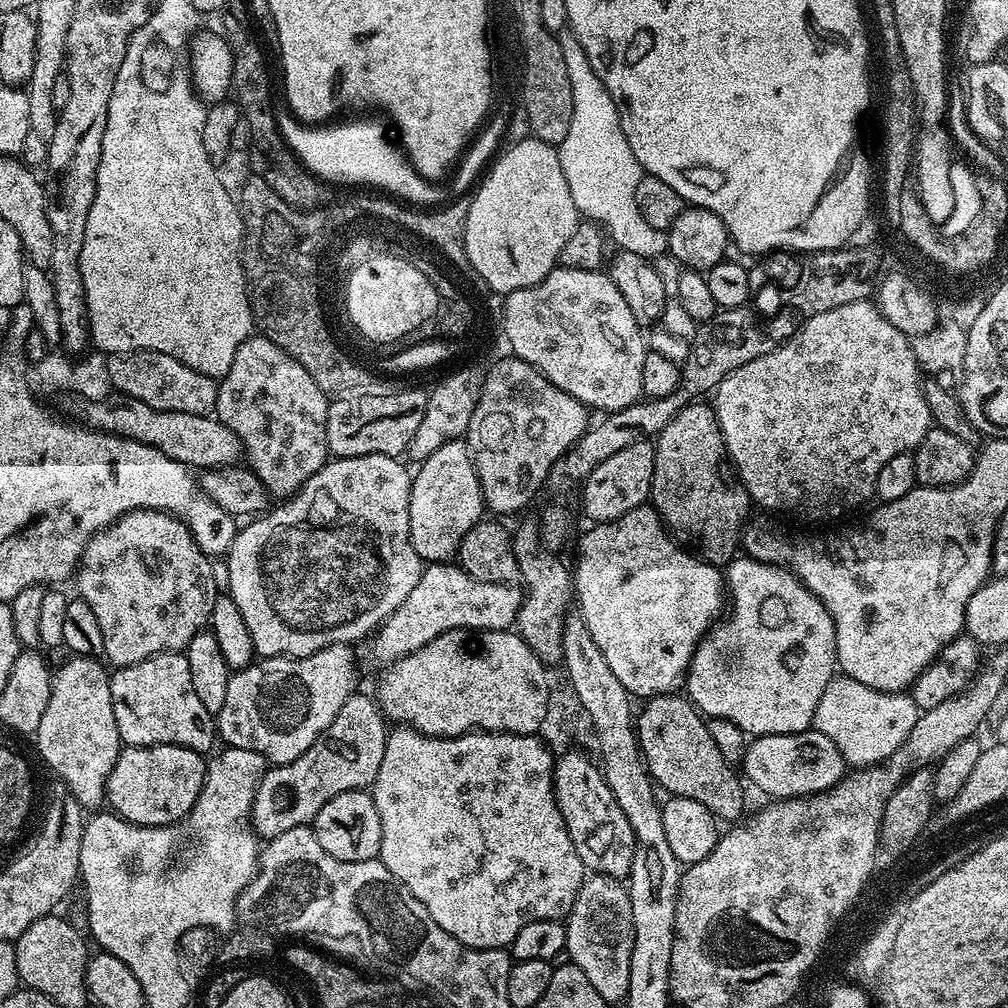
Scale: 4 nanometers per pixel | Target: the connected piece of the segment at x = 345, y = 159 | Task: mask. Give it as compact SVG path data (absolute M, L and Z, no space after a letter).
M291 114L281 115L278 120L278 132L284 135L284 140L293 148L294 156L305 169L317 178L328 180L341 180L344 184L369 184L369 189L381 188L381 193L392 198L399 198L412 206L428 206L432 200L433 181L421 176L413 166L412 161L402 151L401 145L384 133L380 124L372 120L352 120L349 124L336 124L331 126L305 126Z

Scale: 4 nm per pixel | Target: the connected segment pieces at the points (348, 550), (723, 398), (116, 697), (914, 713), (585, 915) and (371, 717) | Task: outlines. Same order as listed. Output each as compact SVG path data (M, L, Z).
M382 454L329 459L324 467L318 469L302 485L295 496L277 503L280 504L277 508L275 505L259 518L253 519L245 528L237 531L236 537L232 540L232 547L226 553L228 559L226 592L227 595L232 596L234 604L238 606L238 612L242 614L250 638L253 640L253 653L257 657L309 656L335 644L355 645L355 640L363 641L369 634L375 633L384 623L385 618L394 610L398 610L402 602L406 602L406 594L410 594L410 590L418 586L418 578L424 572L426 564L410 542L410 494L413 473L407 472L400 463L397 457Z
M871 299L850 301L848 305L837 309L826 310L825 313L814 314L805 319L780 345L781 348L768 350L763 355L754 357L740 368L725 377L714 389L714 407L720 423L720 433L724 439L724 451L727 459L734 465L734 471L749 494L753 505L761 504L772 512L793 512L804 520L824 520L828 512L840 516L859 504L872 500L878 481L878 472L890 462L895 455L911 453L922 442L922 438L933 427L930 406L924 397L922 369L913 352L913 341L905 336L898 326L891 324L880 312L879 307Z
M183 651L159 652L137 664L116 668L110 676L110 698L114 702L114 722L118 722L118 734L125 745L149 748L155 744L177 744L208 754L213 751L212 743L217 743L214 717L206 710L206 706L202 706L198 694L194 694L194 682L190 682L190 662Z
M840 674L827 684L822 698L819 699L813 729L826 734L838 746L839 752L849 765L856 768L869 767L883 763L894 750L904 744L920 713L909 693L876 691L856 679Z
M585 875L584 881L580 883L574 906L567 914L566 927L568 930L567 959L576 964L578 970L582 970L582 974L586 974L590 986L594 986L594 990L598 990L598 994L602 994L602 998L606 998L609 1006L619 1005L627 997L630 986L632 907L630 906L627 887L614 876Z
M353 694L338 710L334 722L294 762L269 767L256 786L252 826L260 838L271 838L291 828L311 825L318 810L338 794L371 789L386 750L386 717L371 695Z

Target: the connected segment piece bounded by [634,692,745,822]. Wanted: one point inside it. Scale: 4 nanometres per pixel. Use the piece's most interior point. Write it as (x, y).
(678, 752)

